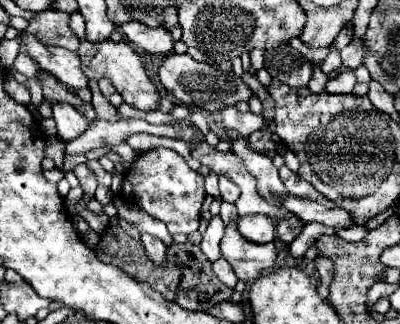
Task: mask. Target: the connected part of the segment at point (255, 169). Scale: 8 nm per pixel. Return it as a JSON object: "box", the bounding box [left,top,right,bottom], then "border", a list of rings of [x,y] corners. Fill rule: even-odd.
{"box":[227,130,285,204],"border":[[[227,130],[227,134],[235,140],[233,150],[239,152],[247,160],[247,170],[259,180],[259,194],[271,204],[281,204],[277,198],[271,198],[271,194],[275,190],[285,190],[283,182],[279,180],[279,172],[277,172],[277,168],[273,164],[273,156],[271,154],[257,154],[253,150],[249,150],[245,146],[245,138],[239,136],[233,130]]]}

